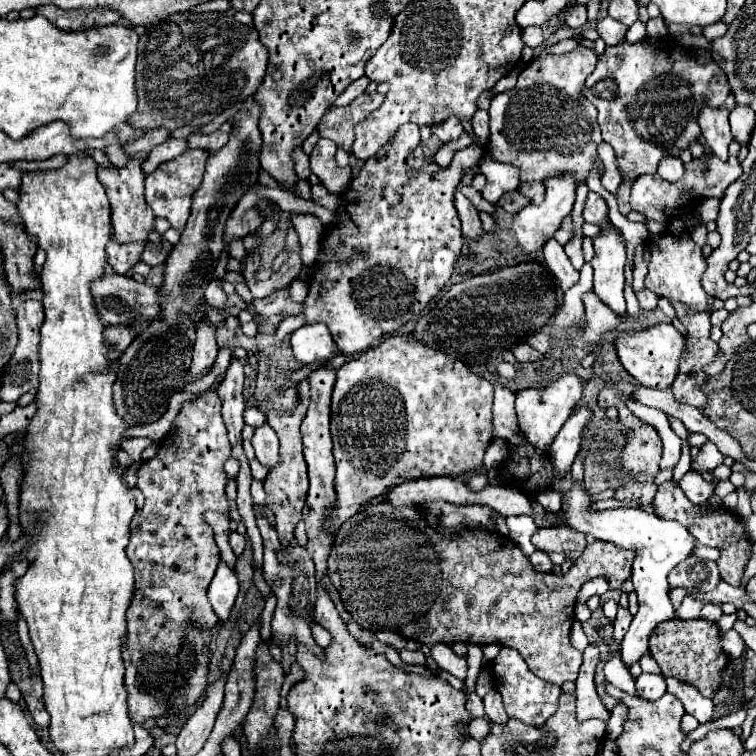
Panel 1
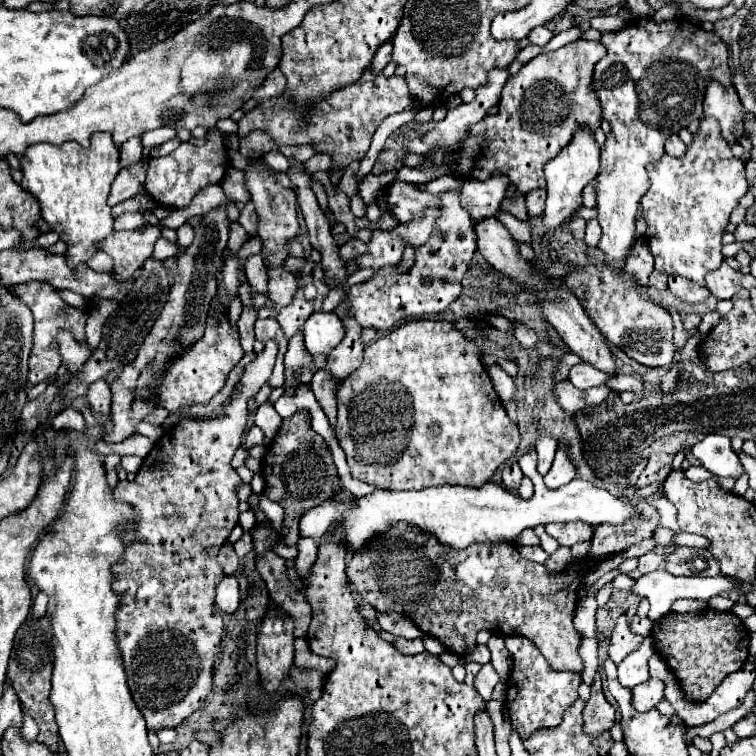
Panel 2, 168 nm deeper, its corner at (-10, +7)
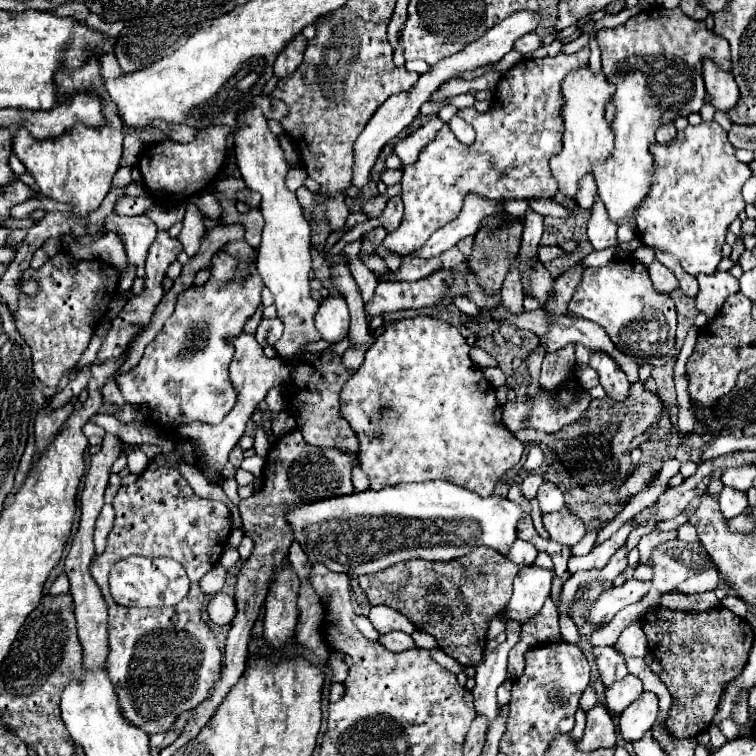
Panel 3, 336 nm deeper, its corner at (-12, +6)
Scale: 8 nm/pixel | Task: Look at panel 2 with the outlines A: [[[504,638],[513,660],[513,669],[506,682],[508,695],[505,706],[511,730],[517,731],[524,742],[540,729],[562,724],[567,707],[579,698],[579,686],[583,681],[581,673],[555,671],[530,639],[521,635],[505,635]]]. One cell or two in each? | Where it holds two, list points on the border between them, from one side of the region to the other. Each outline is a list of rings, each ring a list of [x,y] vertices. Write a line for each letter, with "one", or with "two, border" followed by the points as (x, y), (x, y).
A: one

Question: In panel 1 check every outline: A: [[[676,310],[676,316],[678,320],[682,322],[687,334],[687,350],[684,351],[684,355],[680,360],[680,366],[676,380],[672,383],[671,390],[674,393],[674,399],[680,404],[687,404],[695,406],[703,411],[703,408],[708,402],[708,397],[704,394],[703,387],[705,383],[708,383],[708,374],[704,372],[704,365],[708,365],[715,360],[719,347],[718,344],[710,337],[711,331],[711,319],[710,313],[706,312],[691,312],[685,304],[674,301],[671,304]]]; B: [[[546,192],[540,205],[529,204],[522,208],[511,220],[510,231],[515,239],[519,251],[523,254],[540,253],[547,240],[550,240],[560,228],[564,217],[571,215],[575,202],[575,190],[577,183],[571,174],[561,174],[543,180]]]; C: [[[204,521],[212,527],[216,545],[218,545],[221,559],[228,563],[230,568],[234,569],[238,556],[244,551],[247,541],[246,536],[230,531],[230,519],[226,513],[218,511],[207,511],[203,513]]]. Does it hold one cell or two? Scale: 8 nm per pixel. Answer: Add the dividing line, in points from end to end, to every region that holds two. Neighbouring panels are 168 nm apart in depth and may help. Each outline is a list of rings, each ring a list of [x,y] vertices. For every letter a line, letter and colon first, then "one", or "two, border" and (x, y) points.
A: one
B: one
C: two, border (230, 531), (228, 543), (231, 550), (237, 556)

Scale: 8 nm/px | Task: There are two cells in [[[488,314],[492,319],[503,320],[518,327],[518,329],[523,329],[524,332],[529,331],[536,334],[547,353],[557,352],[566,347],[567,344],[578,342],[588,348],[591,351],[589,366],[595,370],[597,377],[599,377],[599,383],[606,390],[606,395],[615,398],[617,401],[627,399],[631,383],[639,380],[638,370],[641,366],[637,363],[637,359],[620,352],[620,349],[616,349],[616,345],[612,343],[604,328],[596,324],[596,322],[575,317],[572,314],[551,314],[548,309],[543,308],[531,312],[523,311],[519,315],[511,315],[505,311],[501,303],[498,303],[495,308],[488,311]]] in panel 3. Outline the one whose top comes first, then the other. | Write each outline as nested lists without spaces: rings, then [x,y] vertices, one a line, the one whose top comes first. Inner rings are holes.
[[[498,303],[495,308],[488,311],[488,314],[495,320],[503,320],[512,324],[518,329],[523,329],[524,332],[532,332],[538,336],[541,345],[543,345],[545,351],[557,352],[560,349],[567,346],[567,344],[578,343],[588,348],[590,351],[593,349],[601,349],[603,352],[607,352],[615,362],[618,363],[618,366],[622,368],[625,373],[628,382],[635,383],[639,380],[639,369],[640,365],[637,363],[637,359],[627,356],[620,352],[620,349],[616,349],[616,345],[612,343],[612,340],[606,334],[604,328],[596,324],[596,322],[591,322],[585,320],[585,318],[575,317],[572,314],[567,315],[557,315],[551,314],[548,312],[548,309],[539,308],[536,311],[523,311],[519,315],[511,315],[509,312],[505,311],[503,304]]]
[[[593,349],[590,352],[589,366],[595,370],[599,383],[606,390],[606,395],[617,401],[627,399],[631,382],[628,382],[622,368],[618,363],[601,349]]]

